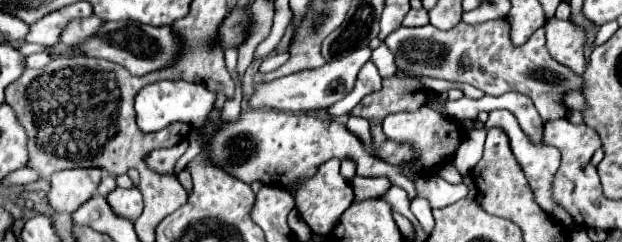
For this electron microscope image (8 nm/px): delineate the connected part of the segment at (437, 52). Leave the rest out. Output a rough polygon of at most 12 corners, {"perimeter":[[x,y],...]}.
{"perimeter":[[506,20],[400,26],[384,42],[410,76],[528,94],[544,122],[564,118],[582,76],[524,46]]}

